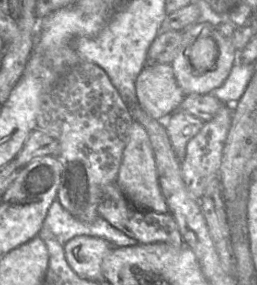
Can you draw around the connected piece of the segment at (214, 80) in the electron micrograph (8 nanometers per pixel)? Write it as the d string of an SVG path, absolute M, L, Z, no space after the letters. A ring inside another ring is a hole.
M199 21L182 29L182 31L188 31L198 24L202 24L203 28L207 30L207 37L209 36L214 40L218 53L212 67L206 70L197 70L192 67L185 54L185 48L179 48L171 65L176 81L185 95L208 94L220 87L237 63L237 50L232 43L233 36L225 37L212 24Z

